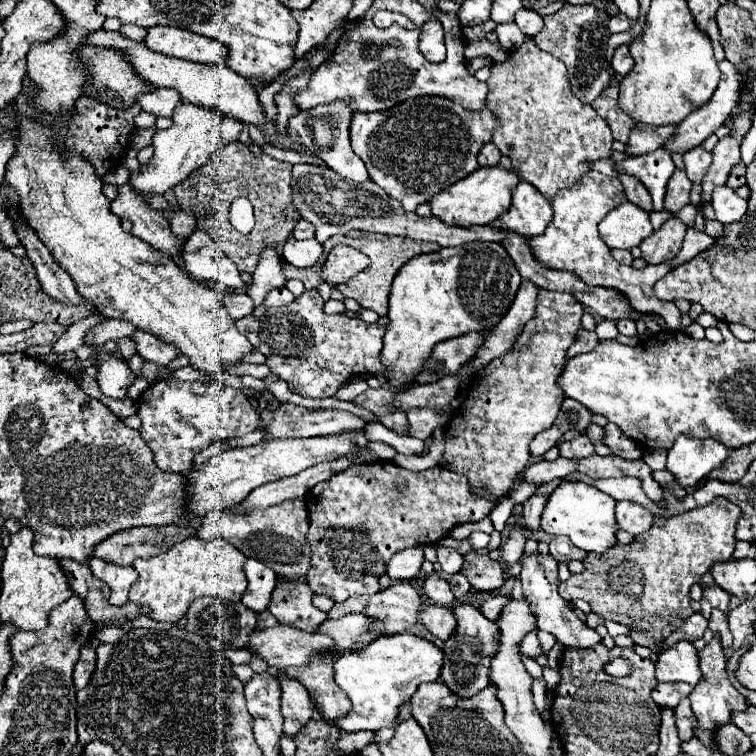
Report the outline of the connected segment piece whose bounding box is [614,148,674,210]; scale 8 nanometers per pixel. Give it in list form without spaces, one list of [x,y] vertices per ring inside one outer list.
[[[658,148],[646,156],[633,156],[626,160],[618,160],[614,162],[614,170],[618,174],[628,174],[632,172],[650,192],[652,200],[654,200],[654,210],[662,210],[662,198],[666,192],[666,184],[674,172],[674,162],[672,156]]]

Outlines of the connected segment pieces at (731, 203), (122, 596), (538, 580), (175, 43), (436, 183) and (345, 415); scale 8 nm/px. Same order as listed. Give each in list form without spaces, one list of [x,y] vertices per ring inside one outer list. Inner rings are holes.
[[[722,186],[722,188],[716,188],[716,192],[712,196],[712,208],[716,212],[718,222],[732,224],[732,222],[738,222],[744,216],[746,200],[740,198],[728,186]]]
[[[90,560],[88,568],[92,570],[92,574],[98,580],[102,580],[110,588],[108,602],[112,606],[122,606],[122,604],[128,602],[130,584],[134,584],[134,580],[136,580],[136,572],[134,572],[132,566],[122,568],[122,566],[106,564],[104,560]]]
[[[536,554],[536,556],[522,556],[522,590],[524,596],[530,600],[530,606],[534,608],[534,614],[538,618],[538,628],[550,632],[558,642],[562,642],[566,648],[578,648],[578,650],[588,650],[602,642],[600,634],[592,628],[588,628],[574,610],[570,610],[568,602],[558,594],[558,562],[546,554]]]
[[[154,26],[146,34],[146,48],[152,52],[200,62],[200,64],[216,64],[222,66],[228,60],[228,48],[220,40],[206,38],[202,34],[174,28],[174,26]]]
[[[418,96],[396,104],[390,110],[382,112],[356,112],[350,126],[350,140],[354,152],[362,158],[368,168],[370,180],[376,182],[390,198],[398,200],[406,212],[414,212],[420,204],[430,202],[440,188],[446,188],[474,170],[478,170],[476,156],[484,144],[492,140],[492,132],[498,126],[498,120],[492,110],[464,110],[460,104],[438,98],[438,96]]]
[[[282,404],[274,412],[274,420],[266,426],[264,440],[328,436],[344,430],[360,430],[364,424],[366,420],[342,410],[308,410],[296,404]]]

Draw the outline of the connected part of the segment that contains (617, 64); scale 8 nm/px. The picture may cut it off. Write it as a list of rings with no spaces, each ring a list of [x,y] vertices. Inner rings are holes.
[[[622,44],[622,46],[616,48],[614,58],[612,58],[612,66],[620,76],[626,76],[626,72],[630,72],[630,68],[634,66],[634,60],[628,52],[628,44]]]

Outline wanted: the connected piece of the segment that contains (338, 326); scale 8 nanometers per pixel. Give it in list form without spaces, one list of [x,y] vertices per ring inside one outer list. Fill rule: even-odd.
[[[304,290],[292,304],[268,308],[260,318],[258,350],[266,356],[268,368],[288,382],[292,392],[306,398],[328,398],[348,378],[366,374],[378,376],[384,372],[380,352],[386,328],[344,314],[328,316],[322,306],[324,300],[316,290]]]

